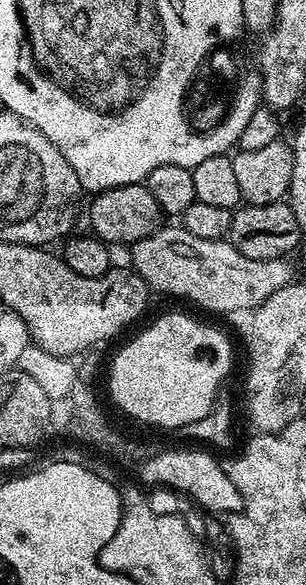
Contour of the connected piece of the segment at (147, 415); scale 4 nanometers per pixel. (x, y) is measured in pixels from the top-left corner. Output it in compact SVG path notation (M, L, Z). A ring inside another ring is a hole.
M168 313L158 318L153 325L146 326L129 345L117 351L108 369L108 393L126 416L144 425L183 430L212 410L222 389L220 384L227 379L231 369L232 345L222 330L212 325L203 325L184 313Z

